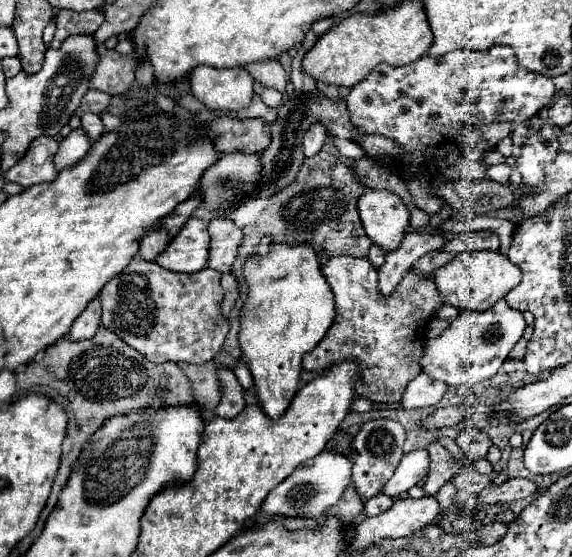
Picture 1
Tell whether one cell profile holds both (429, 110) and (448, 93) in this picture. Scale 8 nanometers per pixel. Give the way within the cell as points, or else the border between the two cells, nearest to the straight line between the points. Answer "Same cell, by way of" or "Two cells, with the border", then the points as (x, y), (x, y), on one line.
Same cell, by way of (437, 98)

